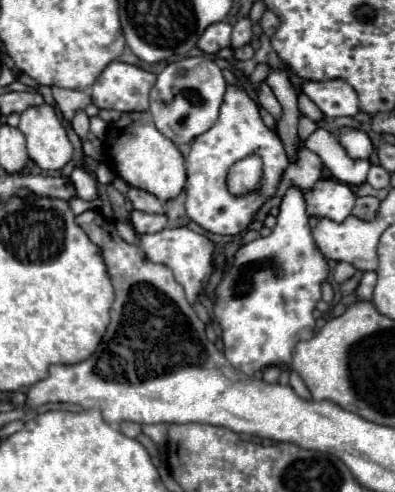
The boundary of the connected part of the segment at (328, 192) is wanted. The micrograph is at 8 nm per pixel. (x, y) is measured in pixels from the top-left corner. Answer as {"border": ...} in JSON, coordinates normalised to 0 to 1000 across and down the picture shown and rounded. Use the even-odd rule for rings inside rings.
{"border":[[[805,366],[790,386],[770,390],[780,435],[866,451],[896,423],[896,390],[881,374],[856,366]]]}

